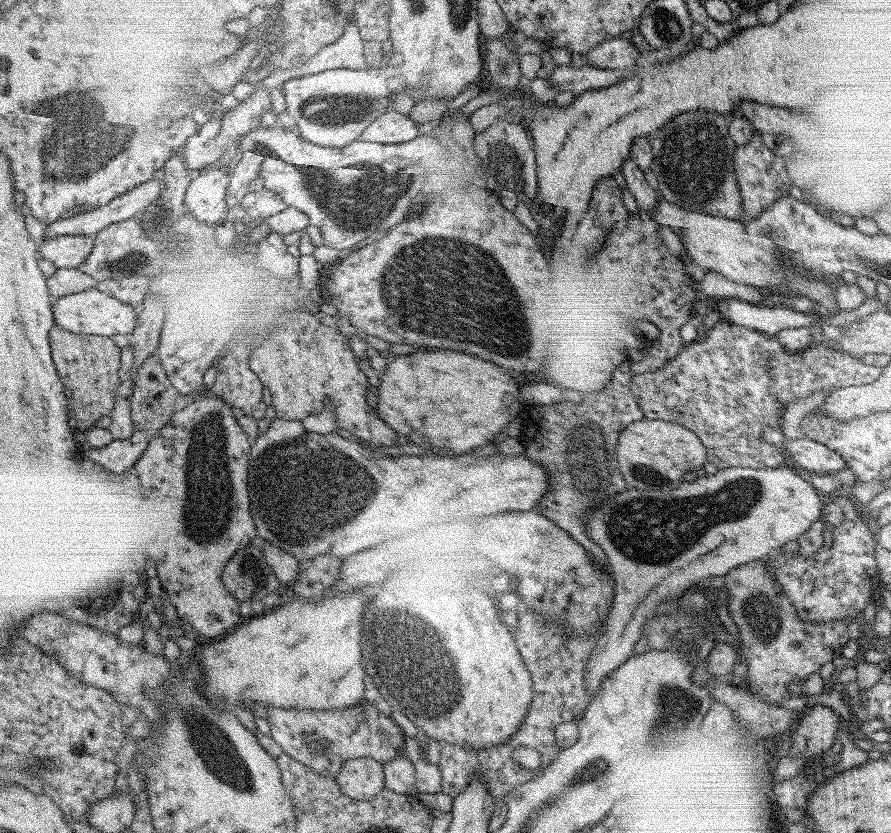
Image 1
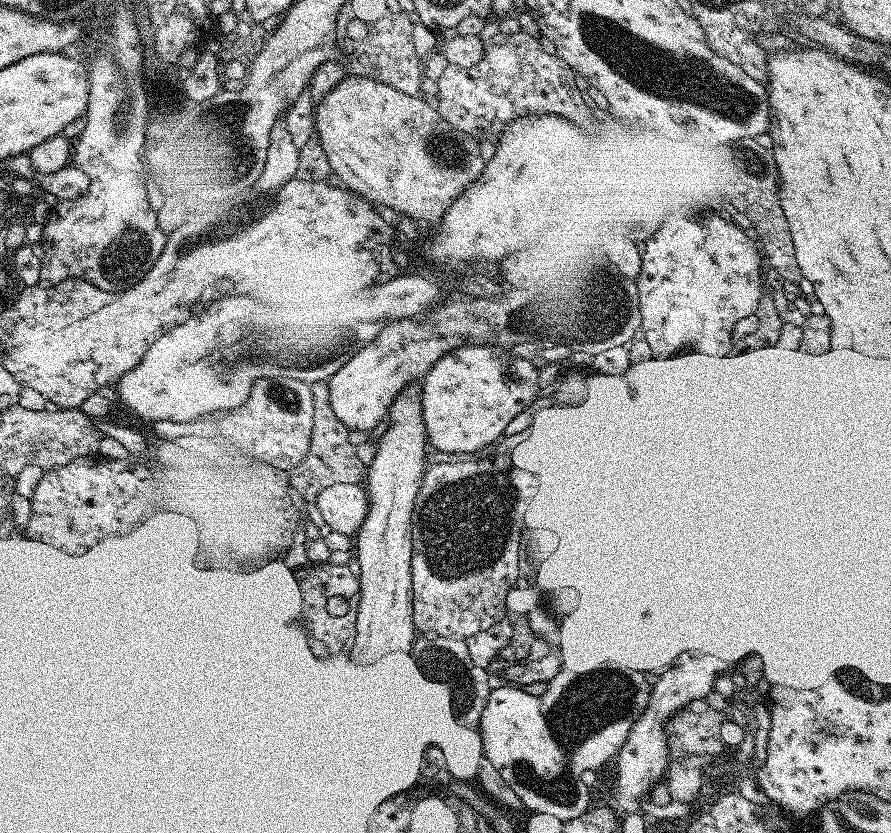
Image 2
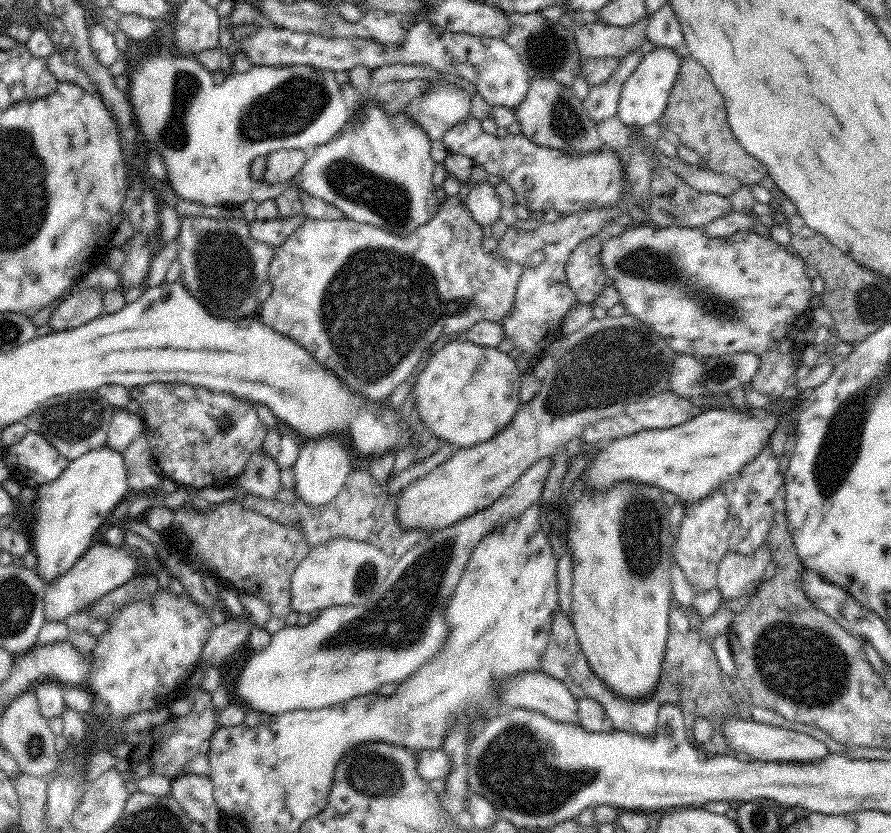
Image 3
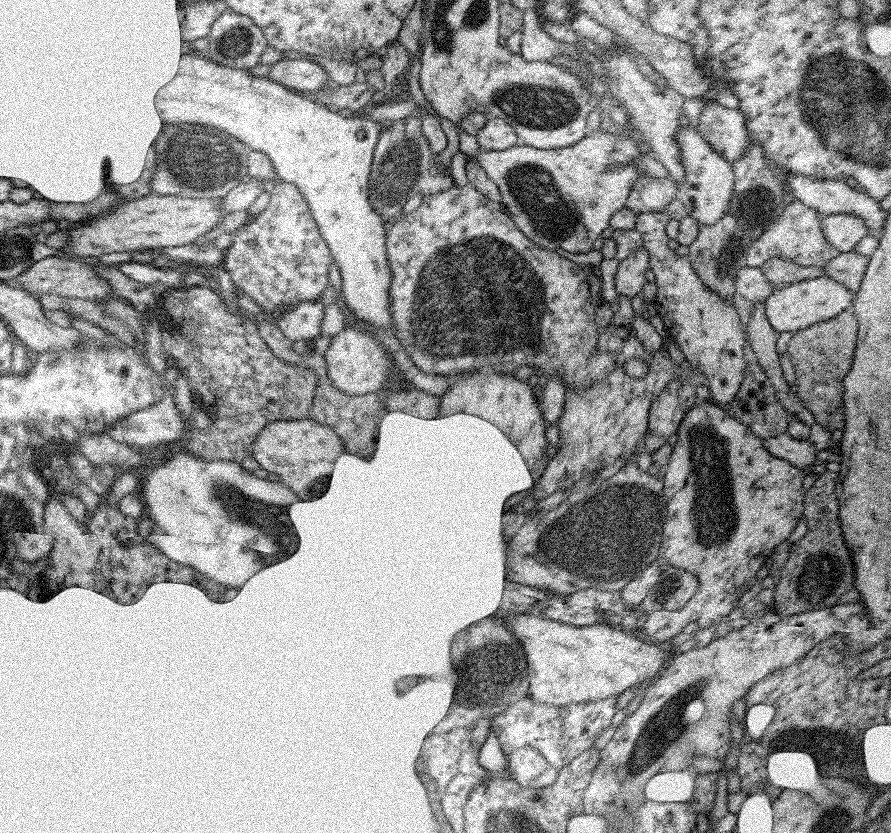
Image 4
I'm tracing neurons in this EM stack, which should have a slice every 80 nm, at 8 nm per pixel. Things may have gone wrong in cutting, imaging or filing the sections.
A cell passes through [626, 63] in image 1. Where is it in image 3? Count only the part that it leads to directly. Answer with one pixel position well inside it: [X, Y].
[82, 308]

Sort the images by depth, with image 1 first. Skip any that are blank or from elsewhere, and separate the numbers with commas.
1, 4, 3, 2

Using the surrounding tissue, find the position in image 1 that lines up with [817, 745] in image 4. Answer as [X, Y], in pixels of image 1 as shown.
[31, 769]

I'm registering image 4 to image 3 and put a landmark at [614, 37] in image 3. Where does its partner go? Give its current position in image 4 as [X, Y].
[810, 244]

